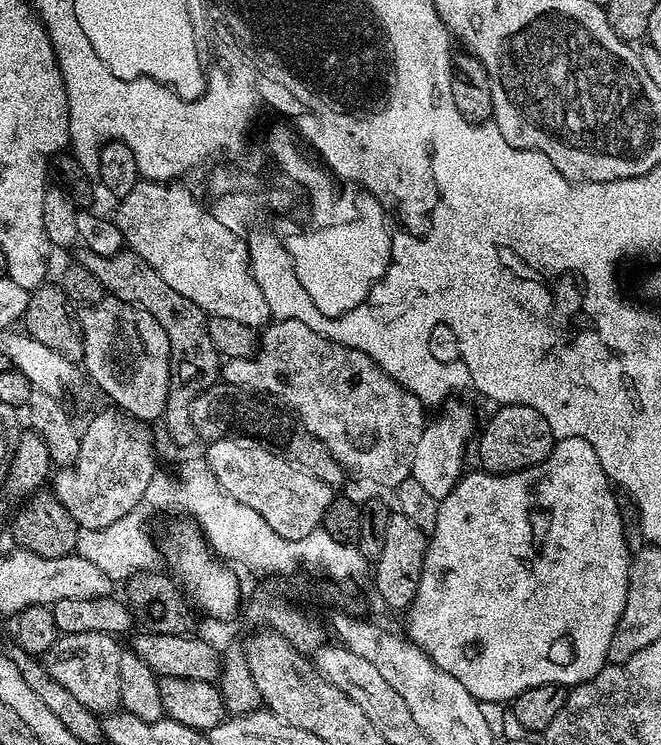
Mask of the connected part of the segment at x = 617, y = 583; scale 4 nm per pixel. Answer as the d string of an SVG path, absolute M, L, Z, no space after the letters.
M566 436L557 439L552 453L533 468L511 472L505 476L494 476L483 470L475 471L461 476L454 490L450 490L450 494L446 494L446 498L440 501L438 522L428 536L428 549L422 566L422 578L418 582L418 594L412 600L412 607L406 612L407 639L423 650L439 668L457 676L462 686L466 686L466 690L470 690L470 694L481 702L511 702L530 686L575 686L583 680L594 678L609 663L610 638L614 638L618 618L622 618L622 610L626 606L630 563L630 548L628 552L620 504L612 493L612 481L609 480L606 470L602 470L602 462L598 462L598 454L594 454L594 446L577 436Z

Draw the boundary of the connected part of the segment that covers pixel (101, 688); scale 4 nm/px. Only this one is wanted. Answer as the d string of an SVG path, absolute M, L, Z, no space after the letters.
M87 632L61 635L50 651L45 652L42 663L54 682L58 682L82 706L97 714L115 712L120 708L120 683L118 682L118 658L122 651L121 641L110 634Z

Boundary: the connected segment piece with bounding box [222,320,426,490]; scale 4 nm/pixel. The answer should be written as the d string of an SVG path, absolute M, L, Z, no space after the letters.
M276 320L269 323L259 333L258 347L252 355L234 358L233 360L225 359L223 361L222 380L226 384L247 388L250 392L262 392L269 396L274 396L277 400L287 405L298 417L300 423L306 426L306 430L310 430L310 434L314 434L326 446L326 450L330 450L330 454L334 454L334 458L343 466L345 473L349 477L357 476L360 480L369 480L372 484L381 484L382 487L388 488L388 490L395 490L401 482L411 477L414 454L418 454L418 438L422 438L426 423L426 417L424 417L425 405L421 403L421 400L414 393L409 392L406 387L399 384L396 379L392 376L387 376L365 352L354 352L351 348L344 347L337 340L331 340L328 336L323 336L321 332L315 332L310 326L306 326L306 322Z

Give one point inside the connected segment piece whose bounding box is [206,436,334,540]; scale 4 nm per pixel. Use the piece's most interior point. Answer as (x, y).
(293, 502)

